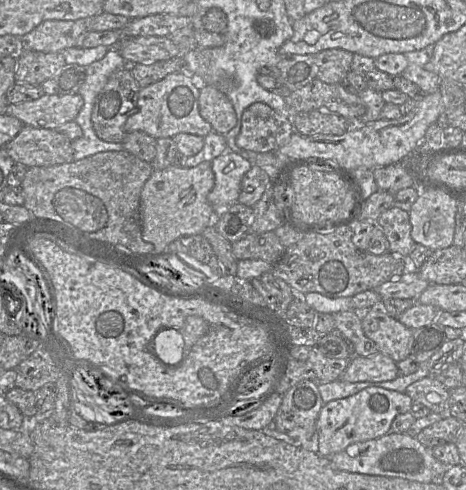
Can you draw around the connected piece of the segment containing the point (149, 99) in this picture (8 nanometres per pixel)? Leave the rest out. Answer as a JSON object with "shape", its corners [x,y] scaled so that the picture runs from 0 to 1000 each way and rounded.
{"shape":[[[399,145],[373,147],[348,163],[303,180],[296,196],[296,227],[268,251],[268,271],[305,267],[333,284],[373,280],[403,271],[442,280],[455,257],[427,231],[431,173]]]}

